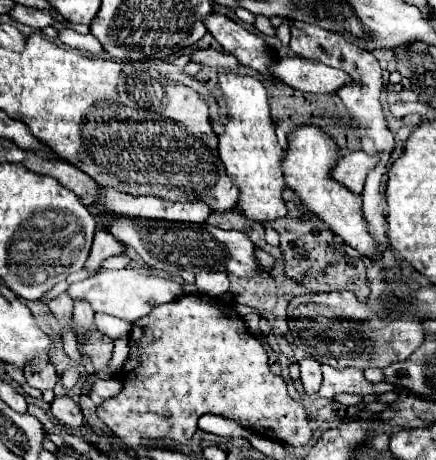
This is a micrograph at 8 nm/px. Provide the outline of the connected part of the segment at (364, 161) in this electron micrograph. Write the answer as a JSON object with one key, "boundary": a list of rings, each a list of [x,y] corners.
{"boundary":[[[363,150],[351,152],[345,158],[341,158],[335,168],[331,170],[331,176],[339,180],[345,188],[349,188],[353,194],[361,194],[367,172],[379,162],[379,156],[367,156]]]}

